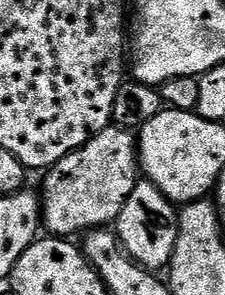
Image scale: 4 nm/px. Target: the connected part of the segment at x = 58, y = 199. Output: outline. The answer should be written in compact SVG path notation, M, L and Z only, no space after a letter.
M109 125L86 145L47 168L40 201L43 230L52 237L80 237L115 224L122 205L130 197L135 175L138 175L137 136L125 127Z

